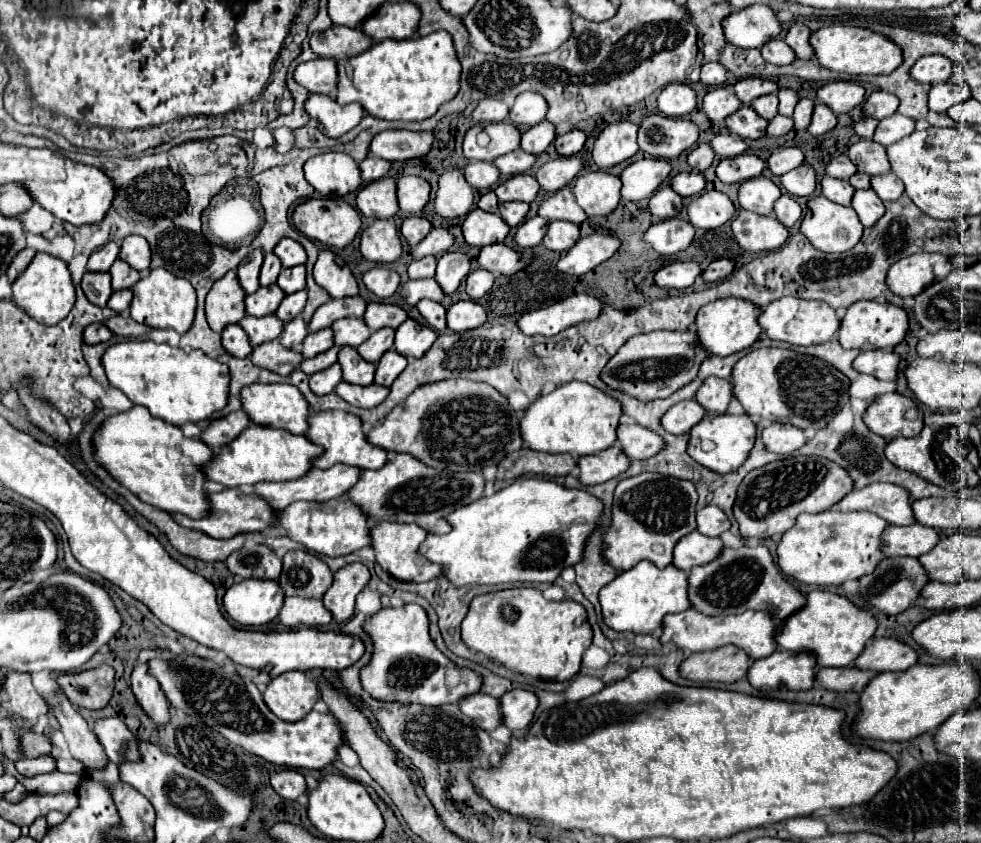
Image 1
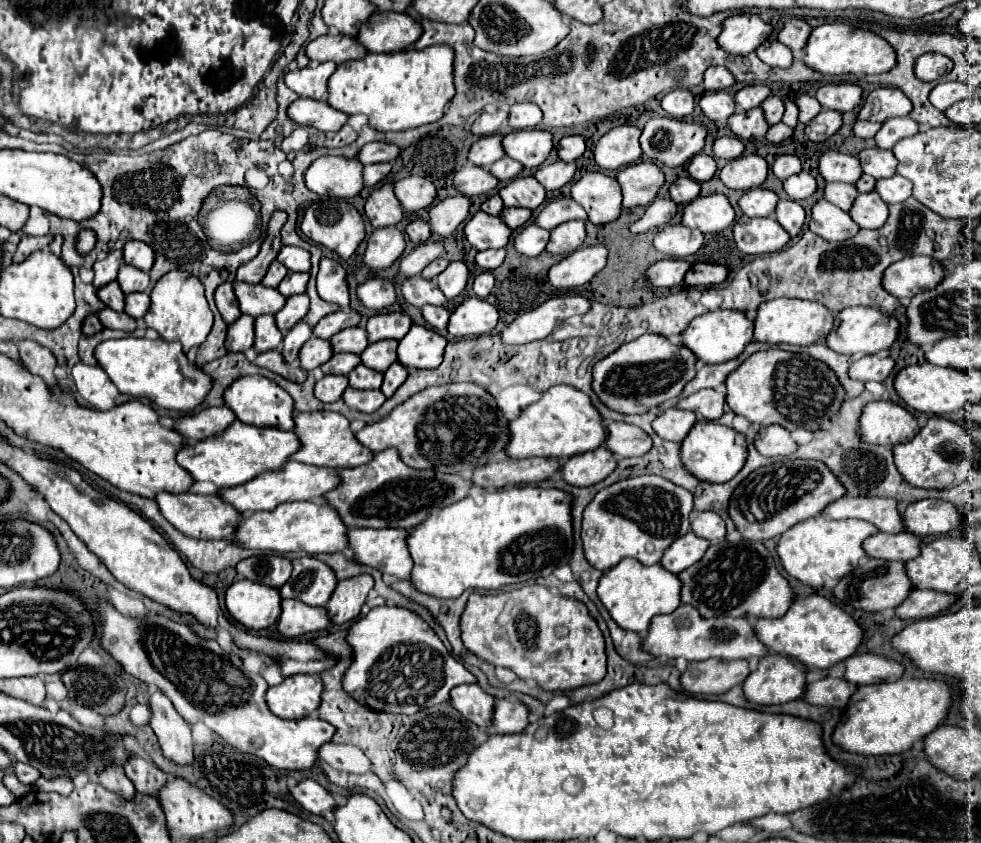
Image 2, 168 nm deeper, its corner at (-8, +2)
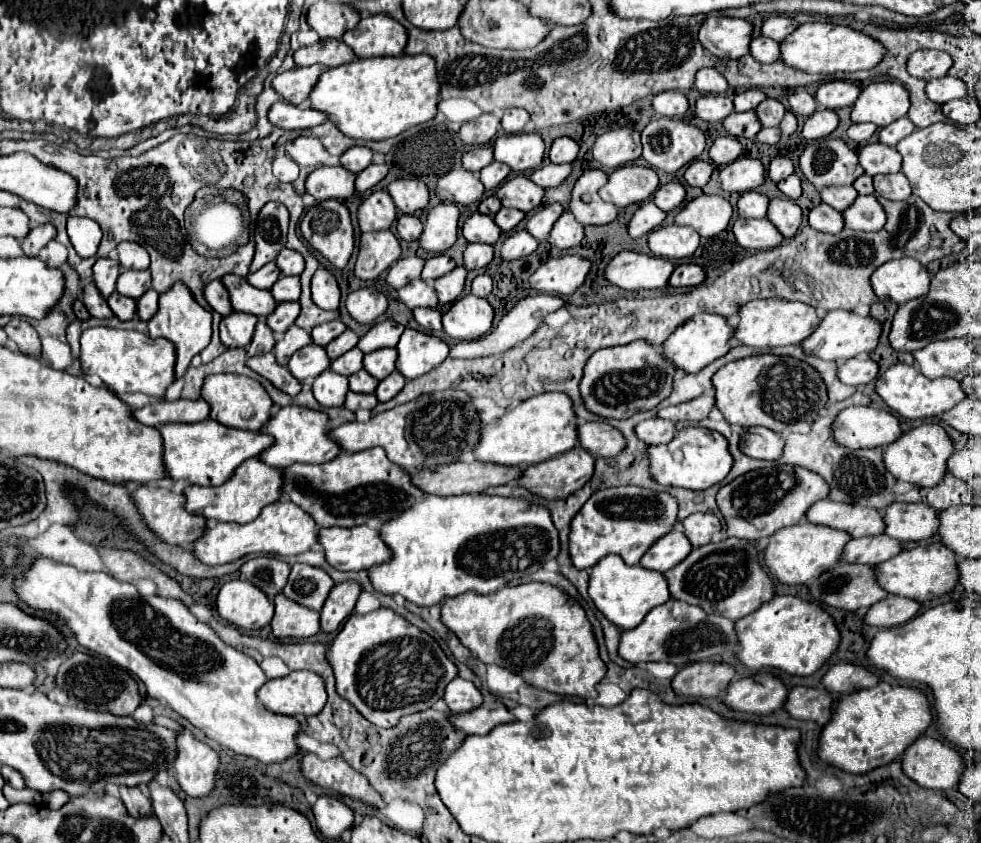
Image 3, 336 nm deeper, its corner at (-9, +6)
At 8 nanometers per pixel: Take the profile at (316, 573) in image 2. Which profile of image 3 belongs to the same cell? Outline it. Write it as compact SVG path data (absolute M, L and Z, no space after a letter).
M297 562L291 566L291 574L287 586L283 588L283 594L297 604L319 612L333 586L335 582L323 568Z

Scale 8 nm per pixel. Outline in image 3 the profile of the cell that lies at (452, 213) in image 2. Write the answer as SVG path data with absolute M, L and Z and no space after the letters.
M449 202L437 204L427 214L425 230L419 238L421 246L435 254L447 250L457 238L457 222L459 222L457 204L449 204Z

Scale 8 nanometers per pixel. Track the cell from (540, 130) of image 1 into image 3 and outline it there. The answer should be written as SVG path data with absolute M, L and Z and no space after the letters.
M537 132L503 134L495 138L495 160L507 164L515 172L537 168L543 160L545 144Z

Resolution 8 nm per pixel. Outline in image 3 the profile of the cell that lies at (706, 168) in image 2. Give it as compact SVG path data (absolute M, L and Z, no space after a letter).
M695 160L689 164L689 168L685 170L685 180L689 186L697 186L697 188L703 188L709 178L713 174L713 166L711 162L703 162L703 160Z

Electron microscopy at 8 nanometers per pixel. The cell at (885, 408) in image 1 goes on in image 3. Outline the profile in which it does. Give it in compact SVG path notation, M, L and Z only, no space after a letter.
M873 406L845 408L833 422L833 438L847 448L887 446L901 434L899 418Z

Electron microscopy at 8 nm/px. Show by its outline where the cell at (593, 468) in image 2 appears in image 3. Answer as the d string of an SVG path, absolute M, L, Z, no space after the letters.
M577 446L553 460L525 468L519 484L545 500L565 498L583 488L595 472L595 456Z

